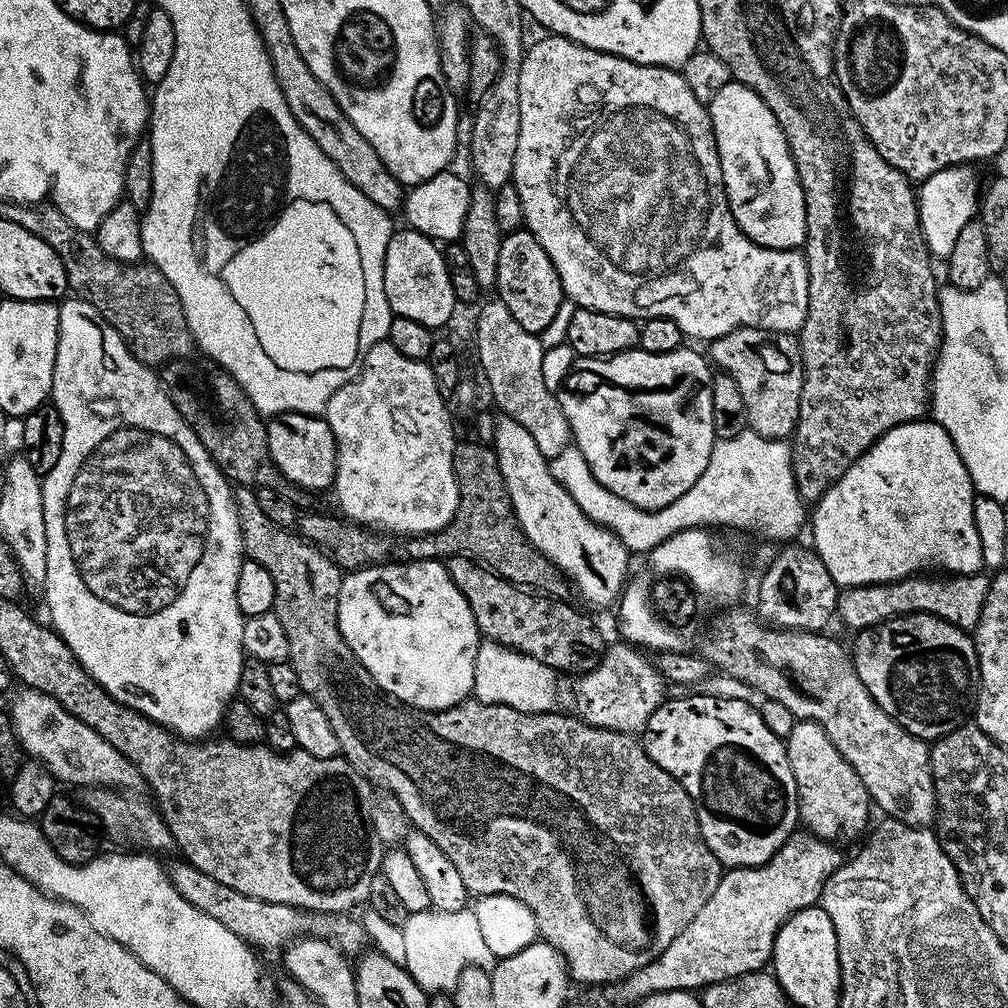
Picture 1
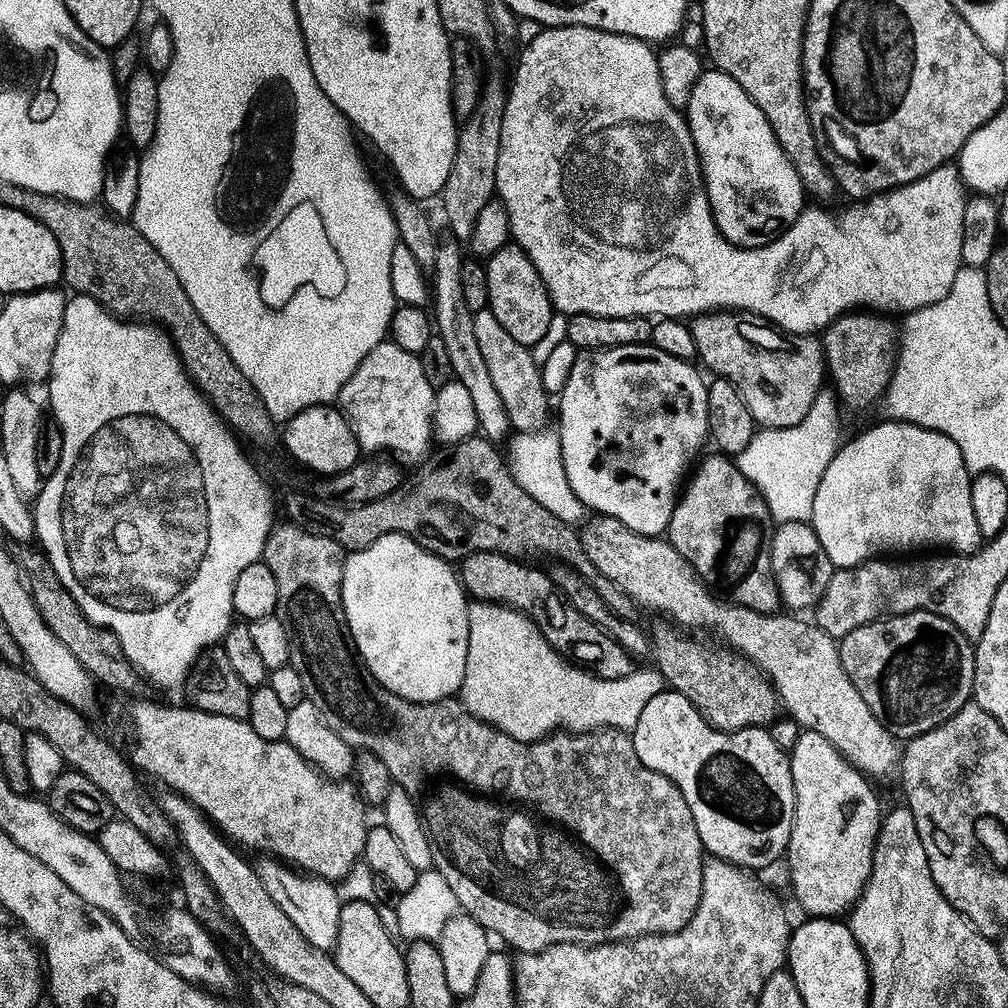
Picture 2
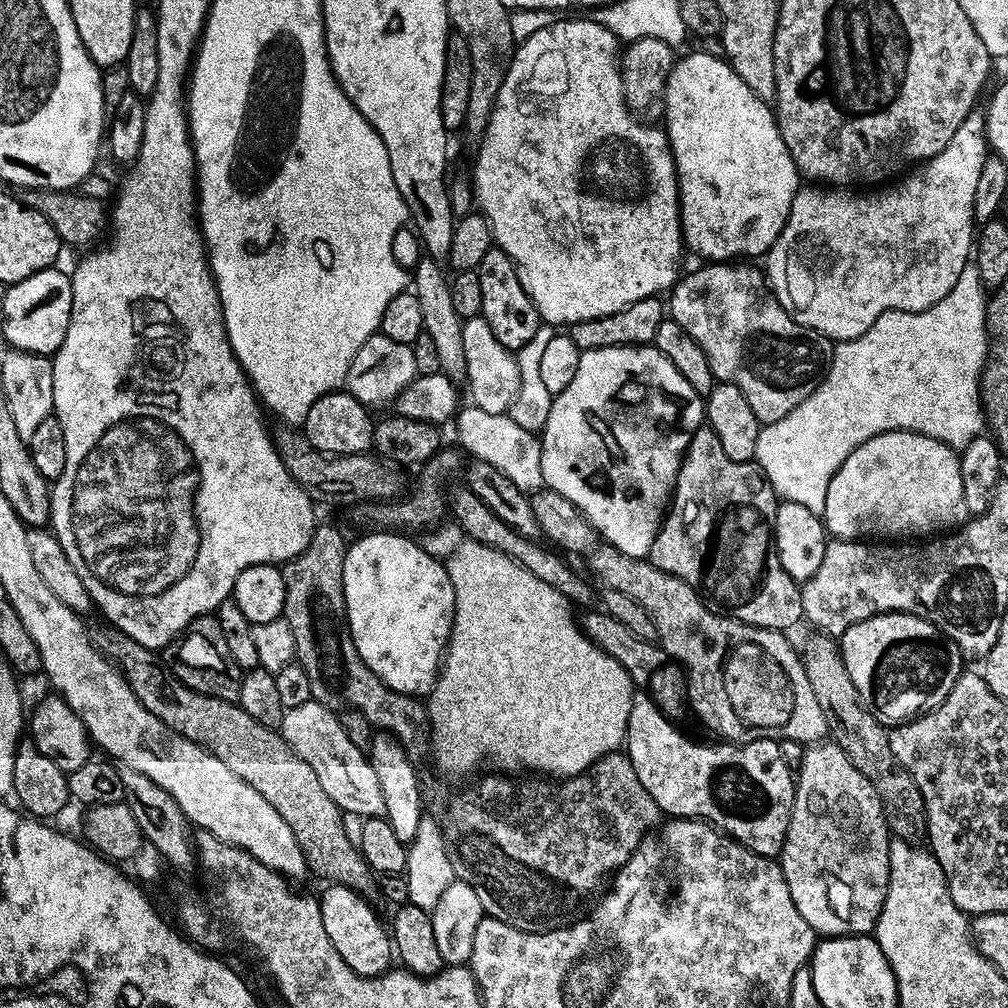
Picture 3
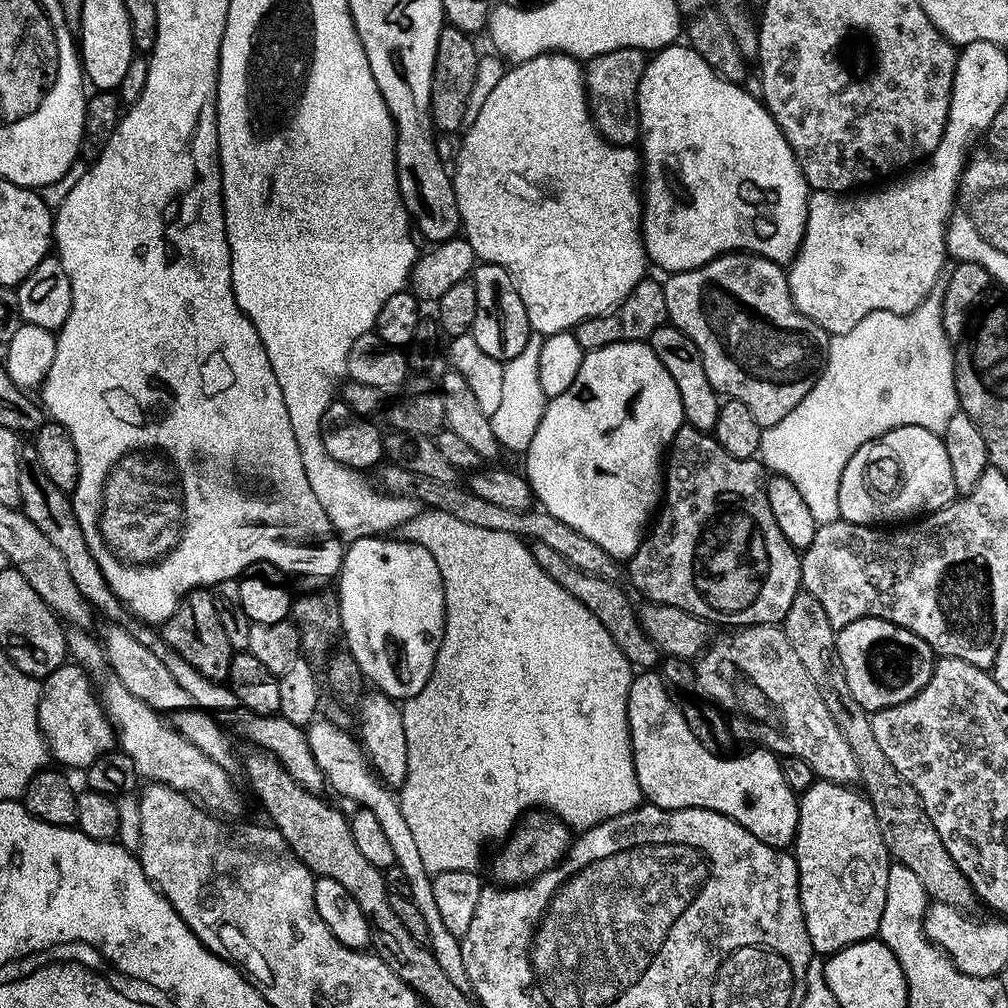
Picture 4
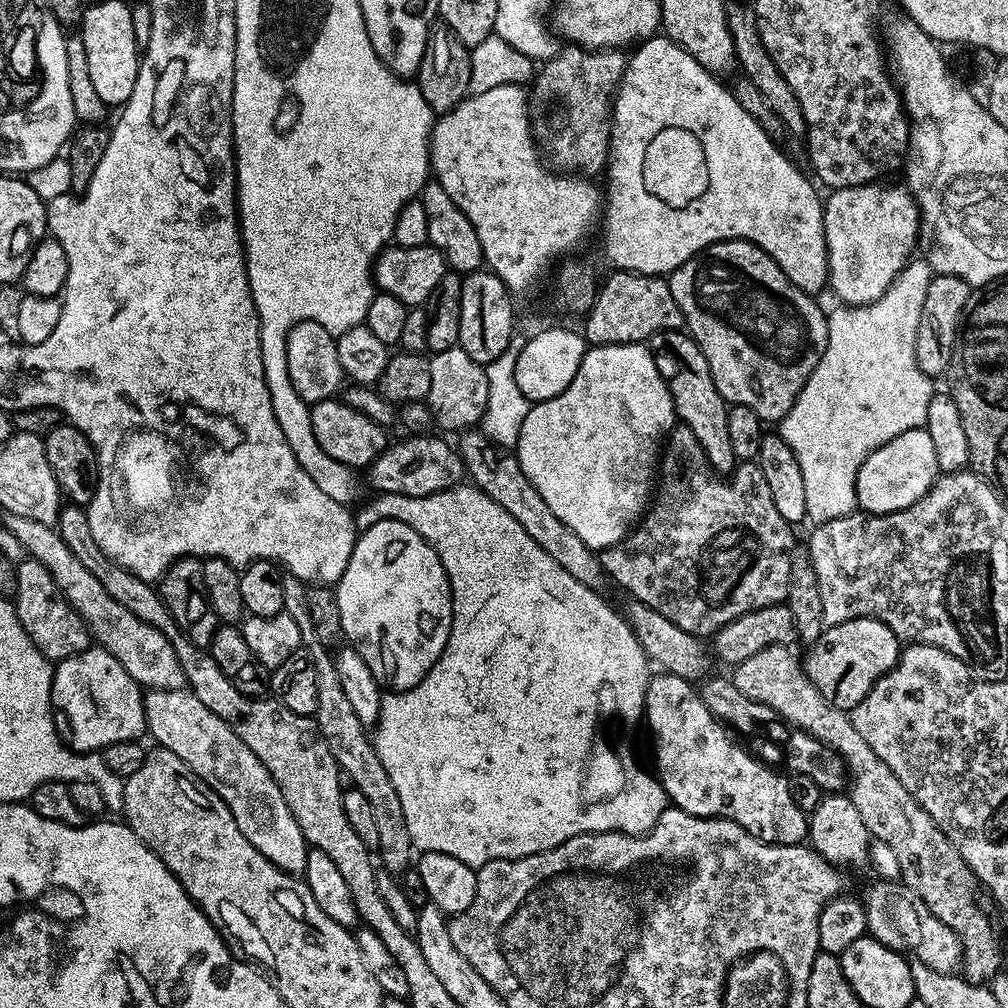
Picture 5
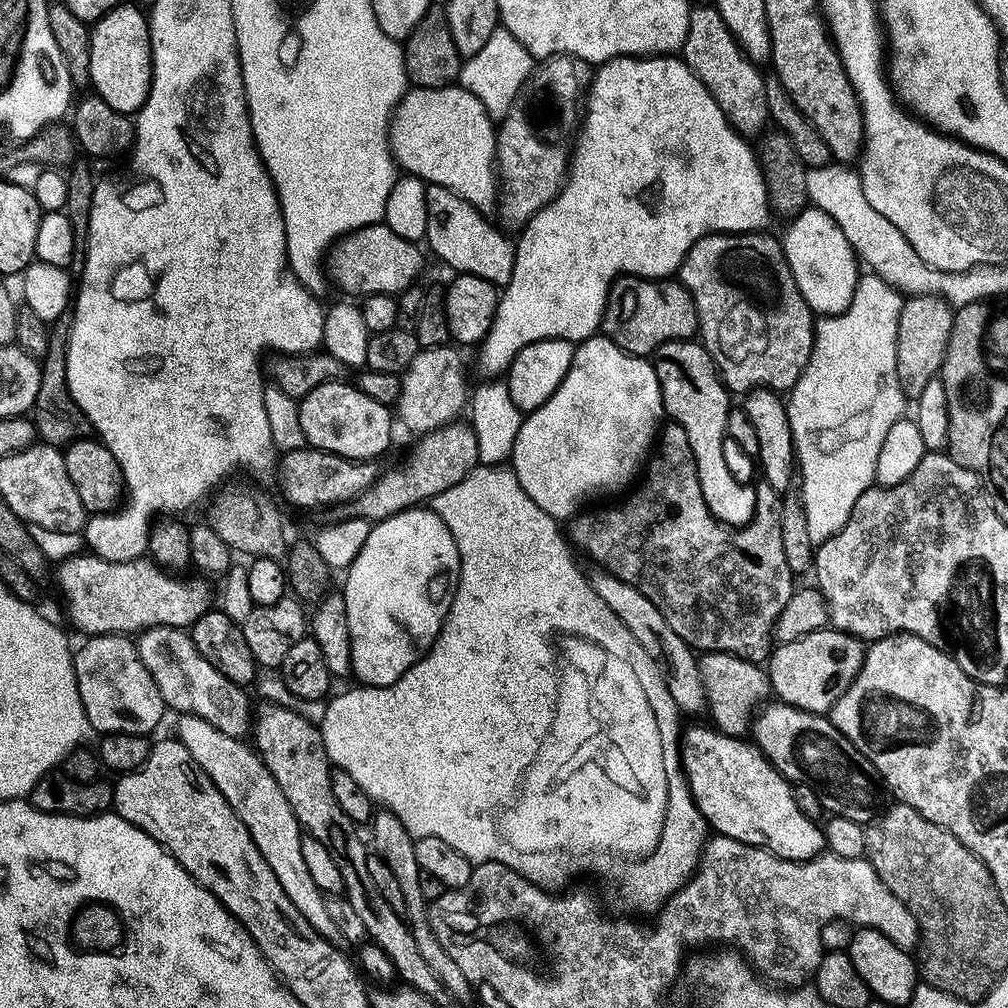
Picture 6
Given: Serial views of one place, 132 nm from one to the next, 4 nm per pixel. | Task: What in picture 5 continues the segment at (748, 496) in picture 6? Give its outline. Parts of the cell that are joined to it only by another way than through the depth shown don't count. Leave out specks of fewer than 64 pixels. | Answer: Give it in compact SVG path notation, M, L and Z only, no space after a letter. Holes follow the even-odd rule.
M684 330L659 332L648 339L646 344L657 361L677 360L680 363L680 369L672 377L669 375L666 380L675 415L679 423L694 430L694 438L698 438L714 471L721 474L731 473L738 461L734 454L734 446L730 446L730 434L726 431L729 405L724 403L716 387L712 385L702 350L694 342L694 338Z

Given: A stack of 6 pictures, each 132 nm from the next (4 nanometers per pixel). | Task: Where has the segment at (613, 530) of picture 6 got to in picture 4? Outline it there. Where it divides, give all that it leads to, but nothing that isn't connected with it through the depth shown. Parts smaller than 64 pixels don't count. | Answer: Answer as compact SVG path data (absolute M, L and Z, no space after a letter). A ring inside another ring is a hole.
M685 422L674 434L671 445L667 449L666 471L662 476L663 488L664 509L658 512L650 531L641 539L638 550L626 560L628 580L644 595L643 599L653 604L678 606L678 610L686 610L690 614L700 616L700 592L698 592L698 582L696 582L698 572L694 572L694 576L692 576L692 570L690 570L692 548L694 548L694 540L696 540L700 526L702 524L762 524L762 528L758 528L758 530L766 534L762 538L768 546L768 554L772 558L770 574L758 596L758 602L754 602L752 608L748 612L744 612L744 626L750 624L779 625L786 618L786 610L790 610L790 604L802 590L800 583L801 553L790 542L786 542L786 534L782 534L782 530L778 530L778 522L774 522L774 514L770 514L770 498L766 498L766 469L763 463L756 458L739 460L726 454L726 450L722 450L722 446L718 446L715 436L693 428L691 424Z

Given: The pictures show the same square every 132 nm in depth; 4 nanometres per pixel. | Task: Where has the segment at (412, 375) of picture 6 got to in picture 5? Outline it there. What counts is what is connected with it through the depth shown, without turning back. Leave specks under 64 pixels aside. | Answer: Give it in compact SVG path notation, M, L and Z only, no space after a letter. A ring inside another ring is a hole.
M459 346L442 350L431 357L430 394L426 401L437 425L455 430L468 430L479 425L487 404L487 374L485 365L474 362Z

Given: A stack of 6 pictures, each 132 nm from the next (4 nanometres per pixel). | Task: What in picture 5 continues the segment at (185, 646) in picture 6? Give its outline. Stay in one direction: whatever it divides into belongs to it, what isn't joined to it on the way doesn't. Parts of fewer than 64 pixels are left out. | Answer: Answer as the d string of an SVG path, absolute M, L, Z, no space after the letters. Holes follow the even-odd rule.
M5 515L3 519L9 534L28 551L25 553L46 566L52 580L60 588L60 593L68 599L69 606L87 622L93 641L114 654L114 658L118 658L118 662L126 666L126 674L130 674L130 678L134 678L137 684L148 690L181 690L185 687L182 662L178 662L178 654L174 654L174 646L170 646L168 636L162 634L162 630L150 626L150 622L144 622L142 618L126 610L122 602L114 602L114 598L106 594L102 582L98 582L98 578L94 578L94 574L90 574L90 570L86 570L86 566L82 566L78 558L74 558L70 546L66 546L53 525L34 522L32 518L21 516Z

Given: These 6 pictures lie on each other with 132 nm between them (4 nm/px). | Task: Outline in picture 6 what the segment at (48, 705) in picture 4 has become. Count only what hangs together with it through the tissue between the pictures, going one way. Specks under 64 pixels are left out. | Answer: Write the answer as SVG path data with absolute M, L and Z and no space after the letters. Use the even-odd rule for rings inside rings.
M124 634L89 636L74 652L72 665L76 671L78 694L88 723L100 734L125 732L148 736L166 715L164 699L142 662L139 647L128 640L131 639Z

